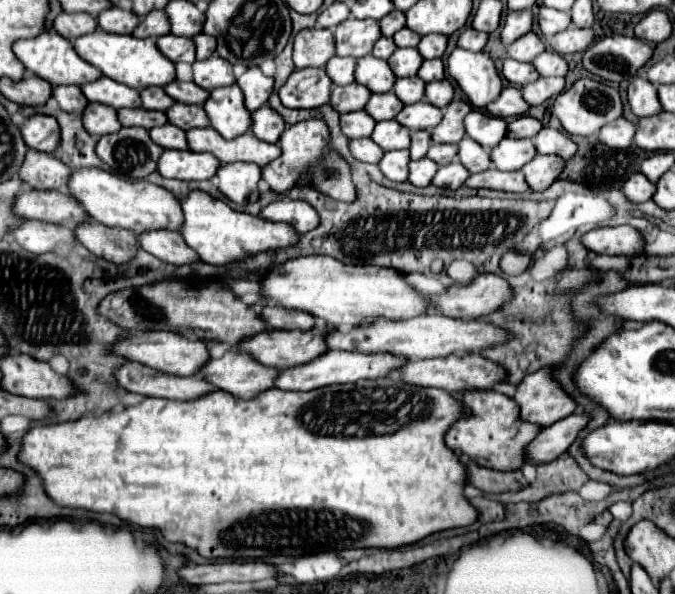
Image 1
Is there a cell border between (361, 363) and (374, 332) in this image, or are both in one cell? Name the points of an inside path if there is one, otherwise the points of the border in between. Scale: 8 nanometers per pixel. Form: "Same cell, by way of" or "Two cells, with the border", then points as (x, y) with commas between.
Two cells, with the border (327, 351), (345, 350), (350, 352), (359, 352), (362, 354), (388, 353), (392, 354), (392, 356), (395, 357), (401, 357), (401, 359), (404, 360)

